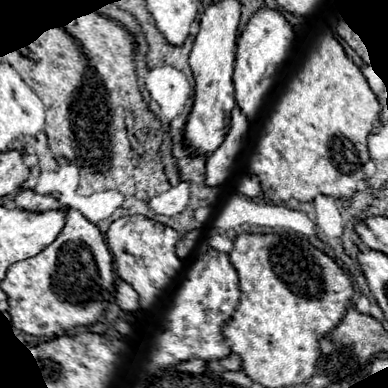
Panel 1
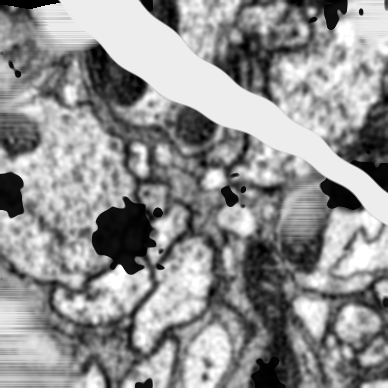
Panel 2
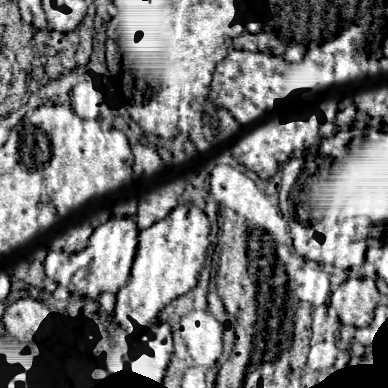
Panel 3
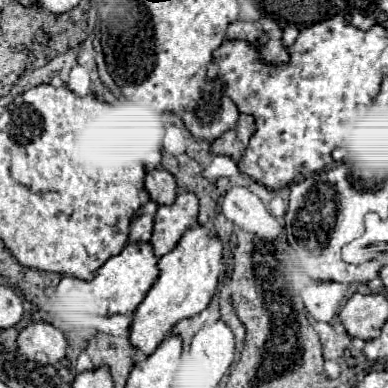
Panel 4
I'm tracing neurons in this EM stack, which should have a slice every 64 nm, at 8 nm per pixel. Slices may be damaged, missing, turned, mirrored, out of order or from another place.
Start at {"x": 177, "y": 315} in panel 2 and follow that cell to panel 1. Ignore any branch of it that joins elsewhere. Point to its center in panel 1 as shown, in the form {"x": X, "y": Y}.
{"x": 211, "y": 54}

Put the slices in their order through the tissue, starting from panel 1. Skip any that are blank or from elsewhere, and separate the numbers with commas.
1, 3, 4, 2

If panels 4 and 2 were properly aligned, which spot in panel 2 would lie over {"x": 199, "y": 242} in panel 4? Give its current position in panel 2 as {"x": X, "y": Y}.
{"x": 190, "y": 254}

